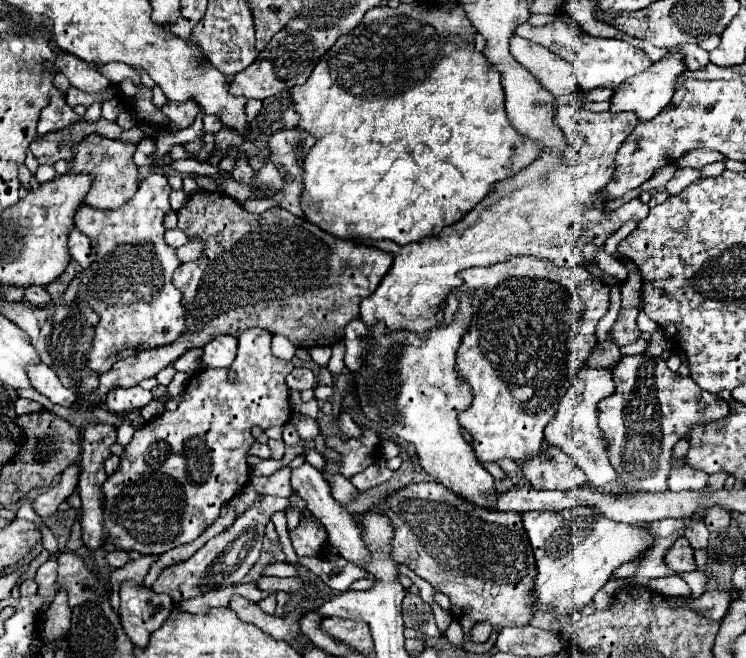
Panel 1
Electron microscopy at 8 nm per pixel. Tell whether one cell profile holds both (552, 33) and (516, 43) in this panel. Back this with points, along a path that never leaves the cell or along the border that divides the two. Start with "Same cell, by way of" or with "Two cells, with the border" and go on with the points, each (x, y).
Two cells, with the border (514, 35), (531, 40), (535, 44), (543, 45), (548, 51), (553, 52), (553, 54), (560, 56), (571, 64), (580, 89)

